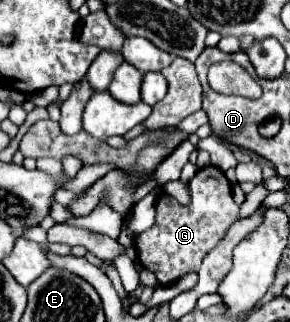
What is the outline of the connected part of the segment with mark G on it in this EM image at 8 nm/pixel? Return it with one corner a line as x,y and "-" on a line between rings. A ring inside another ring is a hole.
214,166
200,168
188,186
192,194
190,206
180,206
172,196
162,192
156,202
158,214
154,226
136,236
138,260
144,268
154,272
160,286
172,284
188,272
198,272
202,258
224,238
238,216
238,204
232,200
232,186
228,188
228,178
222,170

